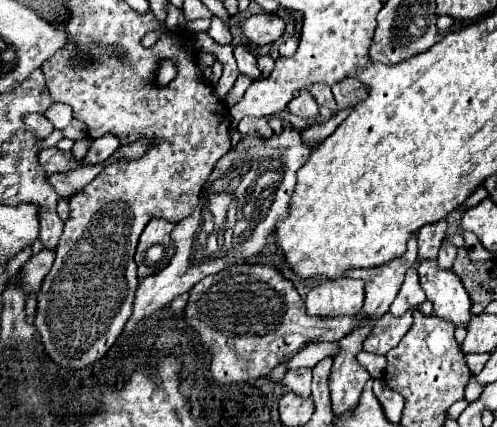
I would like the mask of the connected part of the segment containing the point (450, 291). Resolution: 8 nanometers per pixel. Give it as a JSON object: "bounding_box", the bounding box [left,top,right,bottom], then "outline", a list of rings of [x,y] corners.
{"bounding_box":[417,260,471,328],"outline":[[[437,260],[419,262],[417,272],[427,300],[433,302],[433,312],[455,326],[467,328],[471,320],[471,298],[459,276],[451,270],[437,268]]]}

